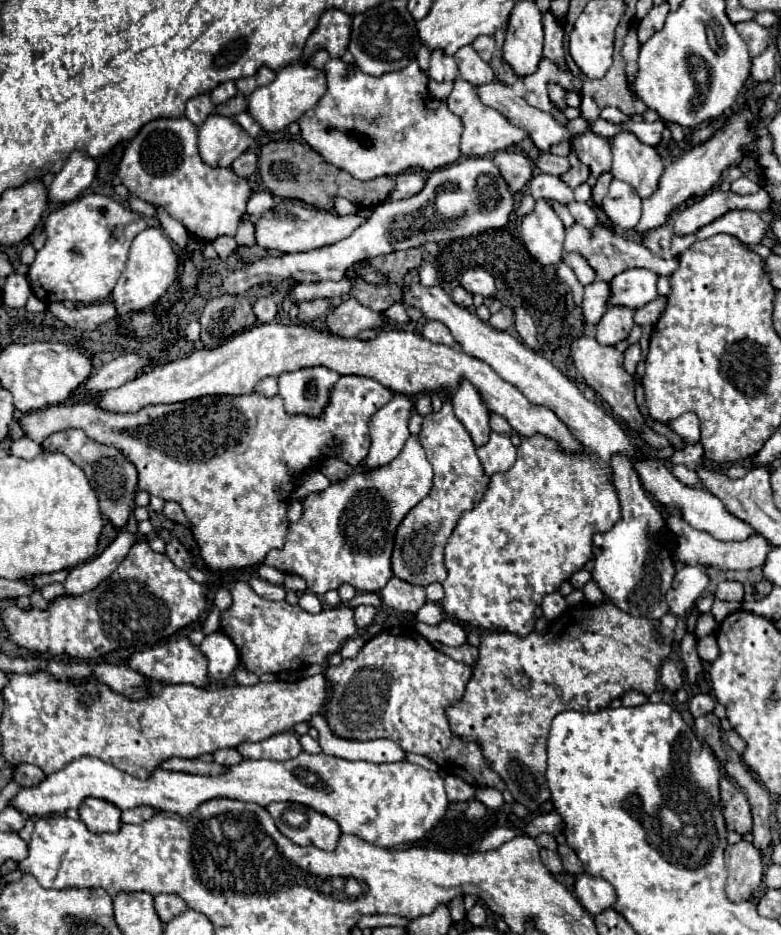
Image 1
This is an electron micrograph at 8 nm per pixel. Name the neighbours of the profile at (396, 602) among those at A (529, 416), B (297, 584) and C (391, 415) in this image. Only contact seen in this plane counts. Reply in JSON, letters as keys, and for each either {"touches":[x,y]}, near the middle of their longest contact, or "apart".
{"A":"apart","B":"apart","C":"apart"}

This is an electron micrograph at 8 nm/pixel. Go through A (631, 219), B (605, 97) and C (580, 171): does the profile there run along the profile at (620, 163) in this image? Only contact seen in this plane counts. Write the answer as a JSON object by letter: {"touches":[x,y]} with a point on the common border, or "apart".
{"A":{"touches":[631,186]},"B":"apart","C":"apart"}

